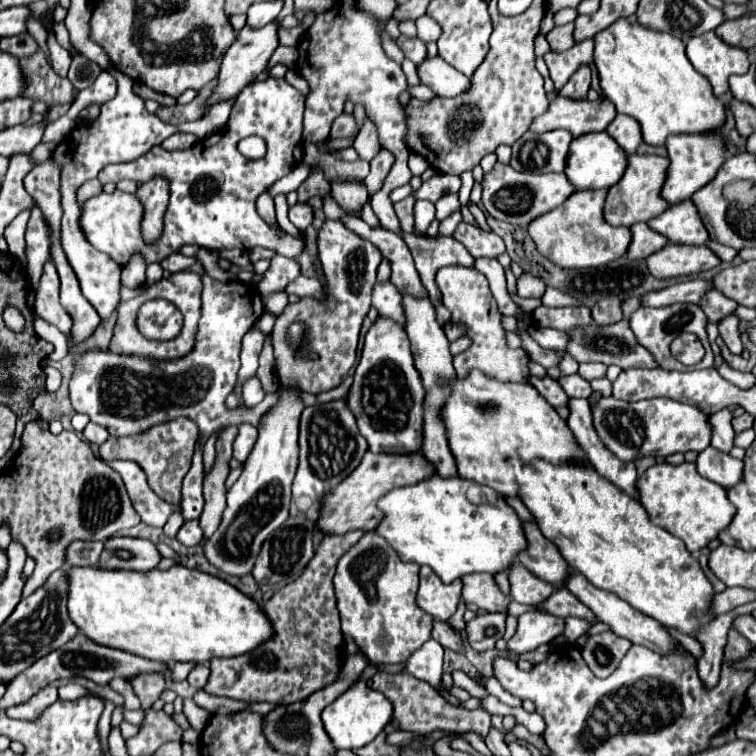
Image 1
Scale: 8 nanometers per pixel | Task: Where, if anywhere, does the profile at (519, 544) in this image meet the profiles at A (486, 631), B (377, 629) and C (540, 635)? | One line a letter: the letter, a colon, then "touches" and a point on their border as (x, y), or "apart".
A: apart
B: touches (395, 551)
C: apart

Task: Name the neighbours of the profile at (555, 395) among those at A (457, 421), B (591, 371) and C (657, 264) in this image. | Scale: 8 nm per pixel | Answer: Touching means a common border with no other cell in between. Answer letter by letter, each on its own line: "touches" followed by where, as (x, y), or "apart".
A: touches (541, 394)
B: apart
C: apart

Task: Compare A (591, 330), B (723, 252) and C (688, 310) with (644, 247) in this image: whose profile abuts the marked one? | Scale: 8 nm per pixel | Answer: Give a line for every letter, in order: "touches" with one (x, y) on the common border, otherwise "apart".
A: apart
B: apart
C: apart

